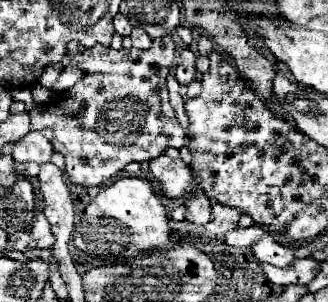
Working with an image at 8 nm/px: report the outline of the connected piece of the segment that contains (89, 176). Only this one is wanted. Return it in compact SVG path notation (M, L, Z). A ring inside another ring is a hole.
M170 35L154 39L150 49L130 51L114 51L104 45L80 47L80 43L72 43L68 45L68 57L86 77L32 109L30 127L48 127L54 131L52 147L64 155L64 173L72 183L96 187L132 161L152 161L170 147L180 149L186 145L184 129L174 115L166 89L166 77L176 61Z

